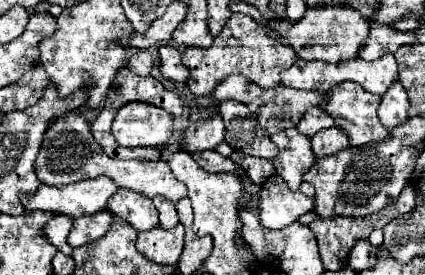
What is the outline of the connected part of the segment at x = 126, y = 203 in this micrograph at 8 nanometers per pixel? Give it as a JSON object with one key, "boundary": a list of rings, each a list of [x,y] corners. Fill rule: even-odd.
{"boundary":[[[119,190],[115,196],[111,196],[107,208],[115,216],[119,216],[127,224],[131,224],[137,232],[159,226],[157,208],[153,206],[153,202],[147,196],[143,196],[139,192]]]}

